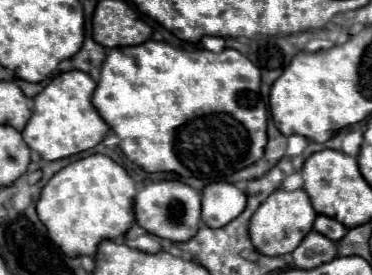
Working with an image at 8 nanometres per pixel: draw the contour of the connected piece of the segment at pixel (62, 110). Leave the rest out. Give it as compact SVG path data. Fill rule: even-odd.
M81 70L57 74L49 86L33 100L33 116L23 130L23 140L29 144L29 148L39 152L45 160L59 160L91 150L103 142L103 138L109 134L109 126L91 102L95 86L97 84L93 78Z

